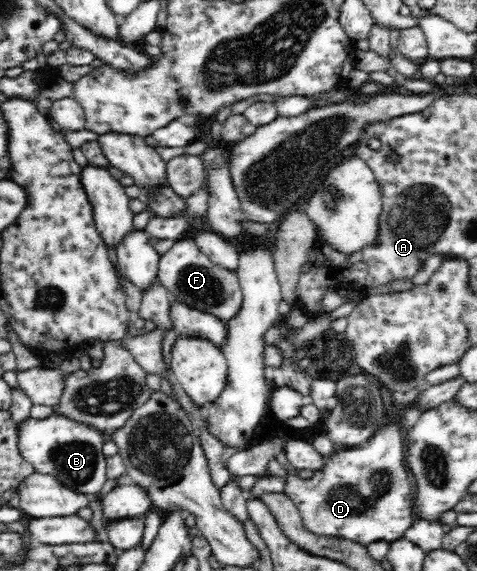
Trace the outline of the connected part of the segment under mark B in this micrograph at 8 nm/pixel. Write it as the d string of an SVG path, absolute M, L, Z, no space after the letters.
M53 413L48 418L26 418L17 429L22 457L36 472L54 475L76 492L99 493L107 480L106 457L102 454L104 438L100 430Z

